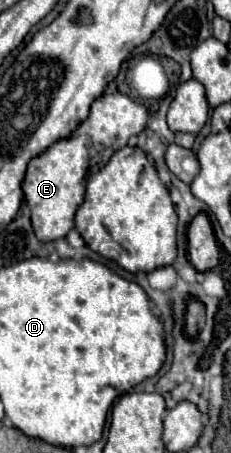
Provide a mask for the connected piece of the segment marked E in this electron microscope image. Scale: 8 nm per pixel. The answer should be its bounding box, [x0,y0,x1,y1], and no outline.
[23,94,147,242]

